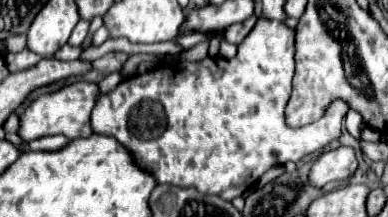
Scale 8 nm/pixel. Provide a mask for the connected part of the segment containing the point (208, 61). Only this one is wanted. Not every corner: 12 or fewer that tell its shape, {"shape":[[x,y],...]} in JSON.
{"shape":[[295,30],[159,64],[103,94],[97,134],[159,184],[233,200],[325,148],[291,128]]}

